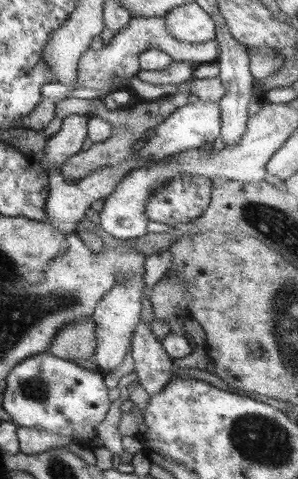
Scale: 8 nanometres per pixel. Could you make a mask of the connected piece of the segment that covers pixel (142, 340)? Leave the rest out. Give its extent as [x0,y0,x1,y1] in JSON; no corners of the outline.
[130,322,175,395]

